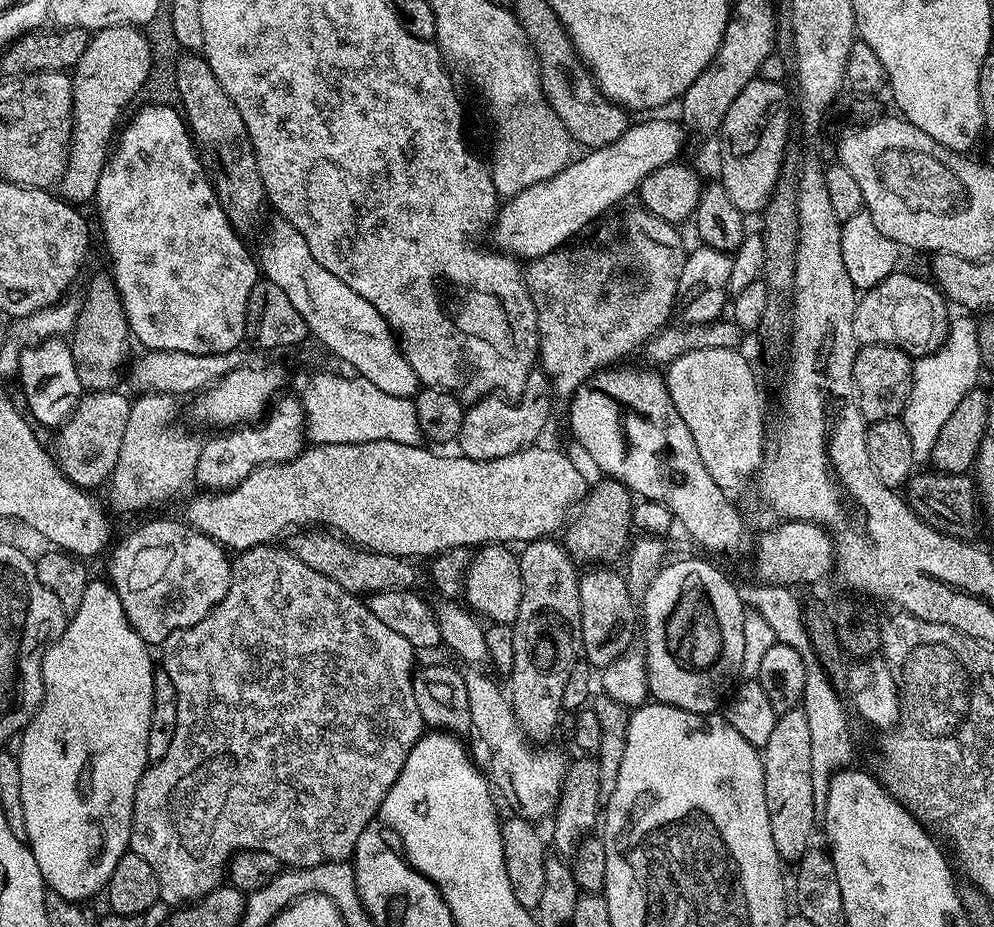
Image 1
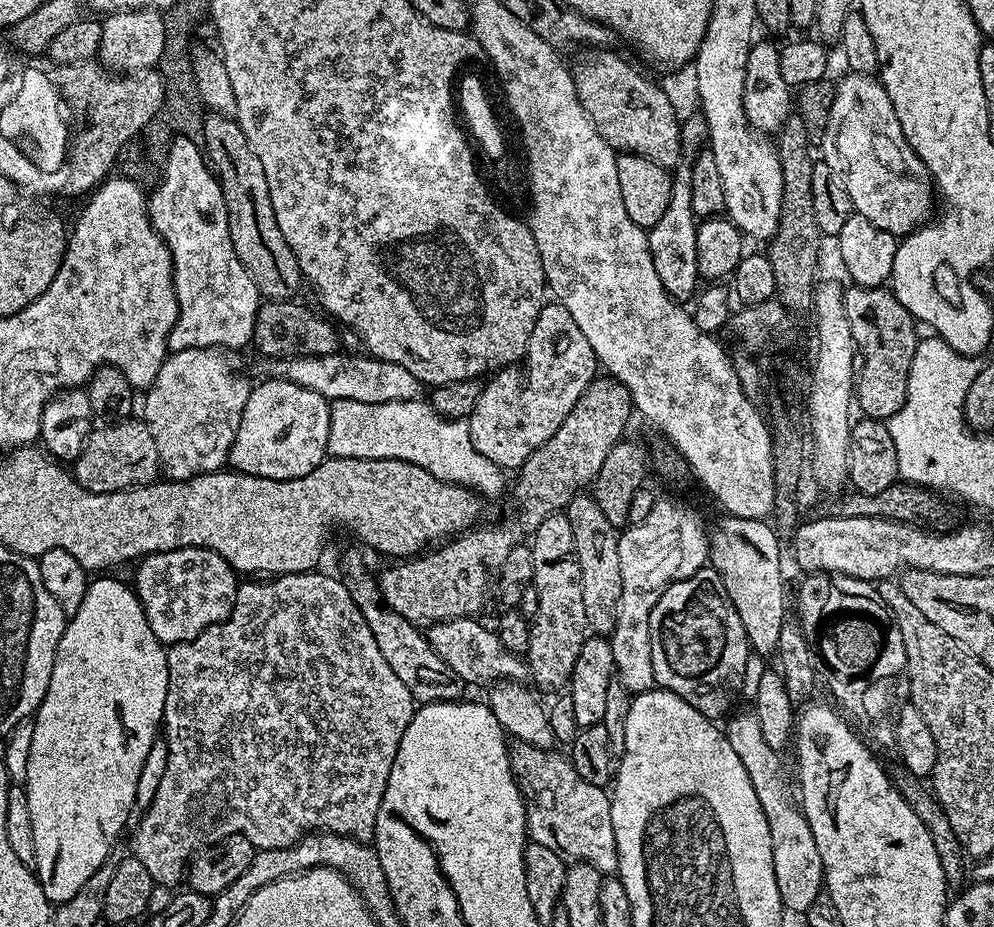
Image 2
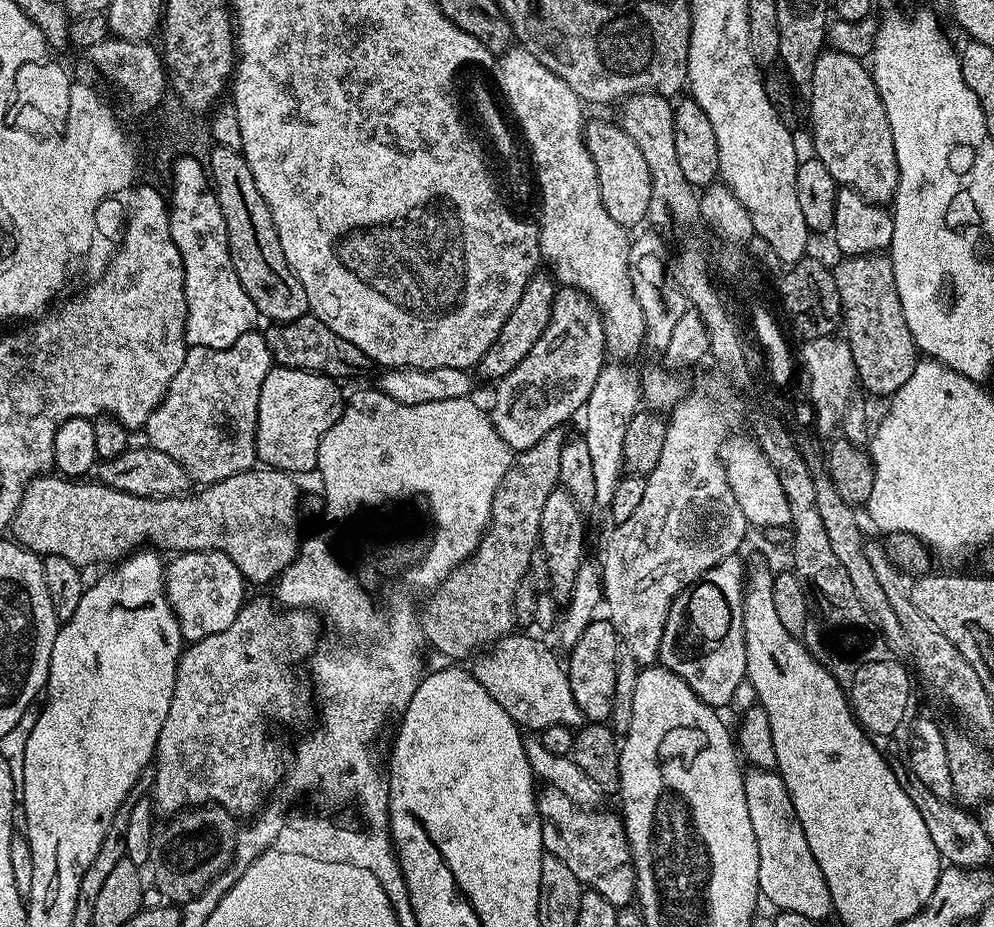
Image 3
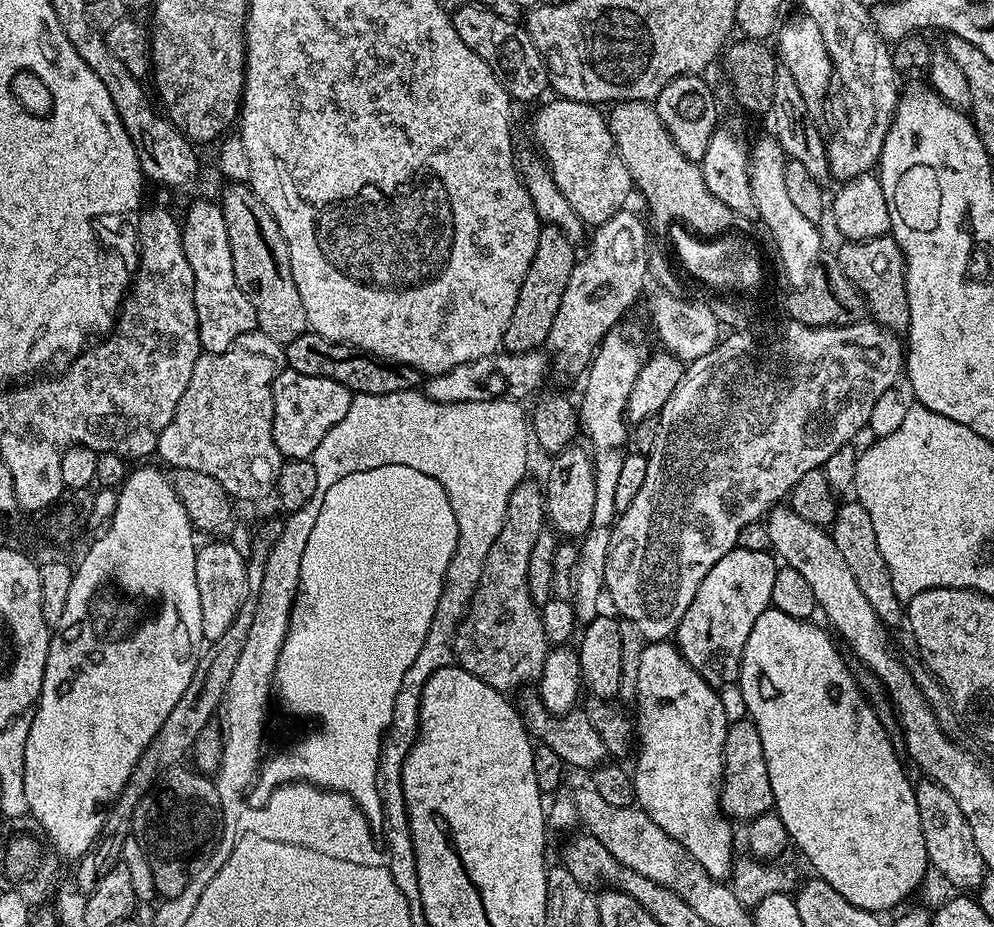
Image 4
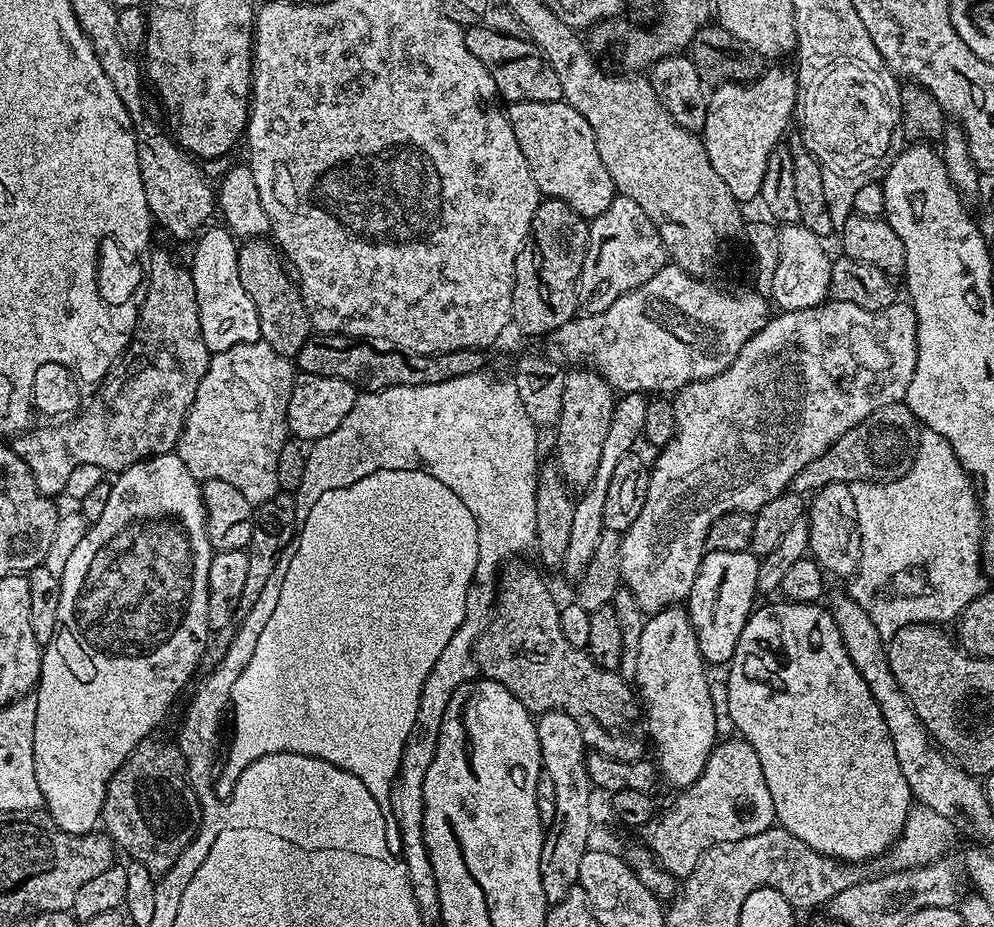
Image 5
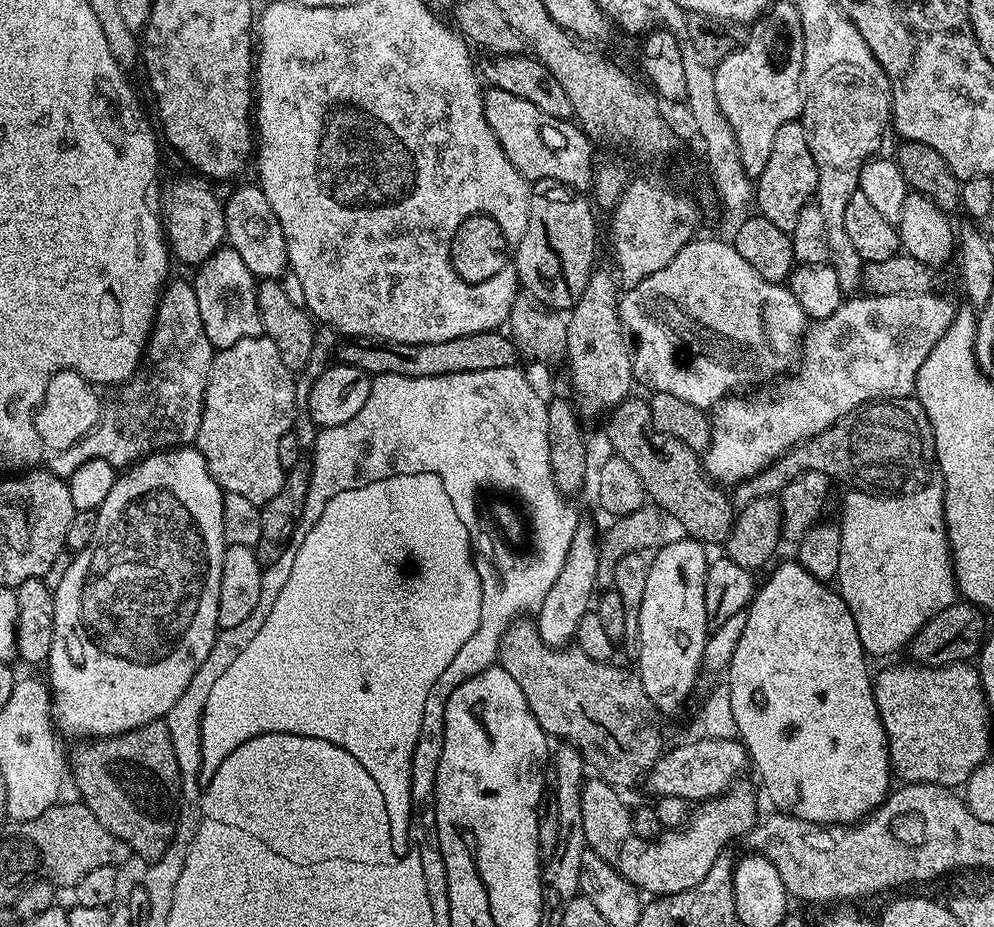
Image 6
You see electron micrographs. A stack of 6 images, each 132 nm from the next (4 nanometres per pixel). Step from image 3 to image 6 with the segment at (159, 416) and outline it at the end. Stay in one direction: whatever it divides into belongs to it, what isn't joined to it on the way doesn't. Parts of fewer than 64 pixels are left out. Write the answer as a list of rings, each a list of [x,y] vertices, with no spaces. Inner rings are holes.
[[[255,336],[254,338],[246,338],[234,342],[234,346],[219,349],[213,355],[212,369],[208,375],[208,385],[204,391],[204,409],[202,410],[202,422],[200,429],[194,441],[196,451],[202,454],[202,458],[206,458],[206,466],[210,470],[210,474],[218,482],[218,486],[224,492],[230,494],[242,494],[242,498],[250,498],[250,502],[258,505],[265,504],[270,498],[274,498],[274,494],[278,494],[278,490],[282,490],[282,482],[284,481],[285,470],[281,463],[278,462],[278,442],[287,432],[293,431],[296,422],[296,382],[294,374],[286,366],[286,362],[282,362],[281,356],[278,354],[278,346],[274,346],[274,342],[269,336]]]

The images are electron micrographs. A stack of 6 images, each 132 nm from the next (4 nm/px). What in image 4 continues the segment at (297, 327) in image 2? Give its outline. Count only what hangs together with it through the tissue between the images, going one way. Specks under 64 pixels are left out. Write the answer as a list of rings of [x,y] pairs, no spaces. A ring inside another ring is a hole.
[[[311,330],[303,332],[294,342],[290,342],[284,348],[284,359],[287,367],[298,370],[298,374],[310,374],[314,378],[330,378],[342,386],[346,386],[349,392],[361,396],[381,396],[382,394],[398,394],[399,392],[411,392],[419,389],[422,384],[422,373],[409,364],[398,364],[387,358],[372,355],[371,352],[363,352],[361,348],[355,348],[352,344],[339,344],[330,338],[322,338],[322,334]]]

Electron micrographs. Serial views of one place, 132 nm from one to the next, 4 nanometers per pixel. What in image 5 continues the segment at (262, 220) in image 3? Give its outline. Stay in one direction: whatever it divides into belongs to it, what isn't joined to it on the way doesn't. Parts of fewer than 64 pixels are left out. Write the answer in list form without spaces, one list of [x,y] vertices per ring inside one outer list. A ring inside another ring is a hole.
[[[268,238],[243,241],[238,248],[238,278],[242,278],[242,286],[256,307],[254,324],[259,339],[278,350],[278,354],[296,357],[300,347],[313,335],[314,329],[308,321],[308,311],[300,296],[297,281],[290,275],[279,247]]]

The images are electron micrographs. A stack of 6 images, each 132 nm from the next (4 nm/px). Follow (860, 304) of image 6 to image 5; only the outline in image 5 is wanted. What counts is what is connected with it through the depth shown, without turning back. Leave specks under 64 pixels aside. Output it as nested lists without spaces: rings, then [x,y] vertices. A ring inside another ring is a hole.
[[[829,299],[819,304],[817,308],[793,312],[777,311],[766,322],[766,326],[758,330],[758,334],[754,334],[754,338],[750,338],[746,346],[742,346],[738,358],[734,358],[732,365],[722,370],[722,374],[714,374],[714,378],[690,382],[675,393],[671,406],[676,419],[676,432],[672,435],[672,441],[659,449],[657,456],[660,457],[656,460],[656,468],[654,464],[648,477],[646,503],[642,505],[642,514],[638,514],[634,526],[627,528],[620,538],[620,578],[623,587],[628,588],[630,594],[634,594],[638,606],[645,614],[660,612],[663,608],[670,608],[687,601],[690,590],[694,586],[694,578],[698,578],[698,570],[708,542],[708,532],[716,525],[718,518],[731,512],[756,513],[759,508],[766,506],[766,502],[789,491],[794,474],[798,474],[798,470],[805,469],[806,466],[810,466],[810,462],[826,454],[826,450],[830,450],[842,438],[842,434],[858,426],[858,422],[862,422],[871,412],[877,412],[882,406],[899,404],[903,401],[906,390],[916,373],[917,334],[918,322],[911,303],[908,302],[897,302],[875,312],[862,310],[861,306],[851,302]]]

